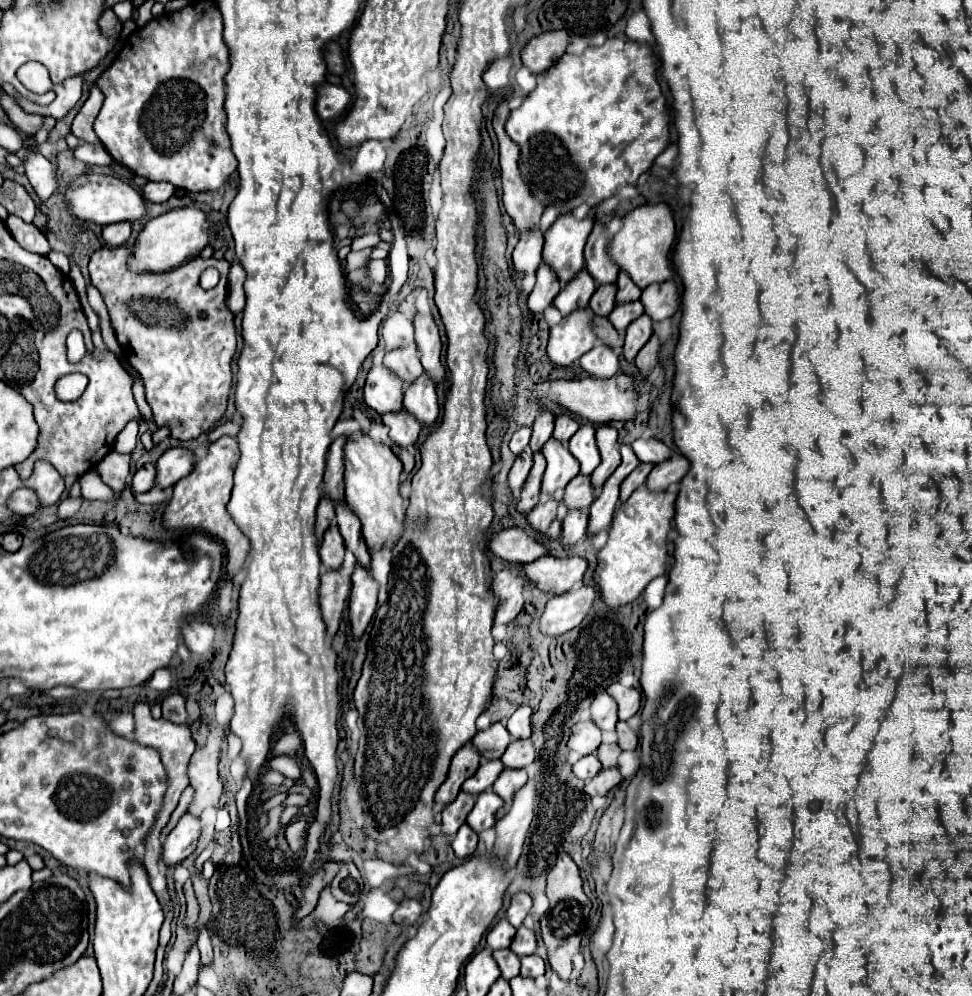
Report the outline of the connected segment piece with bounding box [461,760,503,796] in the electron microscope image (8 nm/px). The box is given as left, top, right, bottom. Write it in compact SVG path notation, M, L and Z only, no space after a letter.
M501 760L483 762L483 764L479 766L479 770L477 770L471 778L467 778L467 780L463 782L463 788L461 788L461 790L467 792L467 794L477 796L477 794L481 794L483 790L487 790L487 788L497 780L497 776L501 774L501 770L503 770Z

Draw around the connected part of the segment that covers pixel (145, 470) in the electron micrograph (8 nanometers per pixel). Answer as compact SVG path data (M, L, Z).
M145 464L145 466L141 466L141 468L135 472L133 482L131 482L133 492L149 492L149 490L155 486L155 476L157 476L155 464Z

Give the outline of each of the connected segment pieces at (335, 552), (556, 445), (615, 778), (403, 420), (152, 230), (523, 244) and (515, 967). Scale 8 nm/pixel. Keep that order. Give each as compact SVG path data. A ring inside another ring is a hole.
M335 522L327 528L319 554L321 554L321 562L323 562L325 570L337 570L343 564L345 544L343 544L343 538L341 538Z
M549 438L541 452L547 460L547 468L541 484L541 498L545 500L545 498L551 498L553 492L565 488L579 474L579 464L571 456L567 446L555 438Z
M607 768L607 770L601 770L593 780L589 780L585 784L585 792L589 796L605 796L611 788L615 788L619 782L621 782L621 774L617 768Z
M401 410L393 414L383 414L383 424L389 426L389 438L393 440L393 444L401 448L415 446L421 432L421 424L415 422L409 412Z
M175 208L171 212L165 212L157 218L151 218L143 230L139 232L135 244L133 244L133 258L127 260L129 268L133 272L167 272L183 262L195 258L211 240L211 232L207 230L207 216L195 208Z
M529 230L521 234L521 240L513 250L513 272L519 276L533 273L536 275L541 264L541 250L543 250L541 230Z
M495 950L493 958L497 960L497 964L501 968L501 976L505 980L519 976L519 956L517 954L513 954L511 950Z

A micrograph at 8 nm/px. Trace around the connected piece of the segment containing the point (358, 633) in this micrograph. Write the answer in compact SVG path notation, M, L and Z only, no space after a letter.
M359 564L353 572L351 582L353 582L353 588L349 596L349 624L351 624L351 634L355 638L361 638L371 616L375 614L379 584Z

